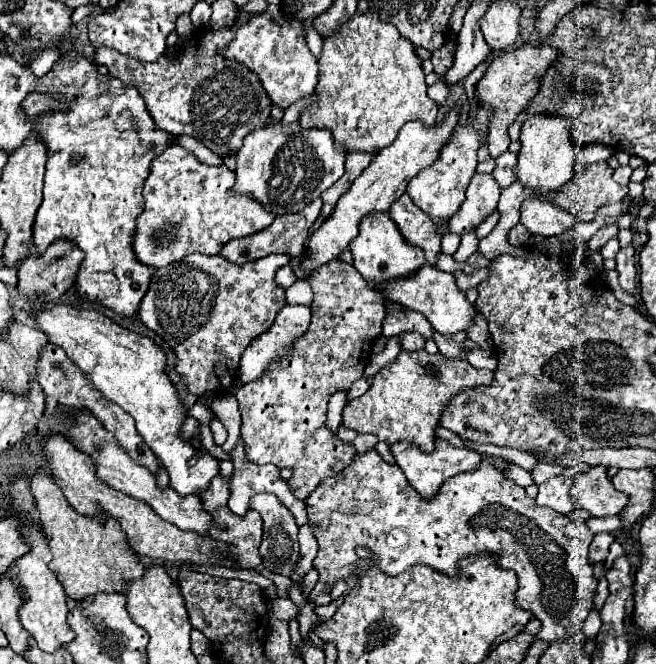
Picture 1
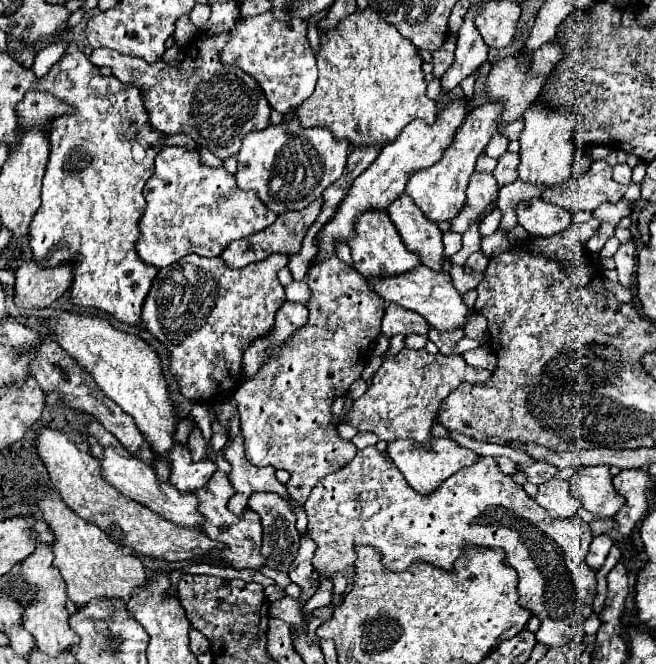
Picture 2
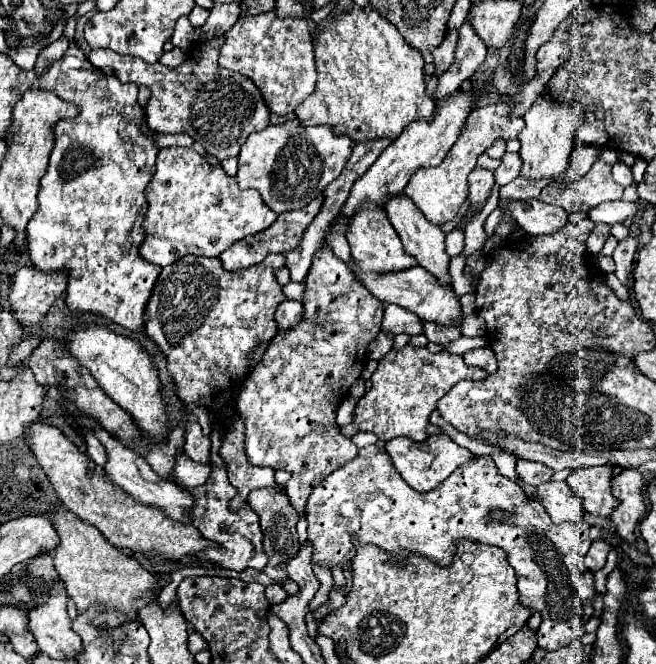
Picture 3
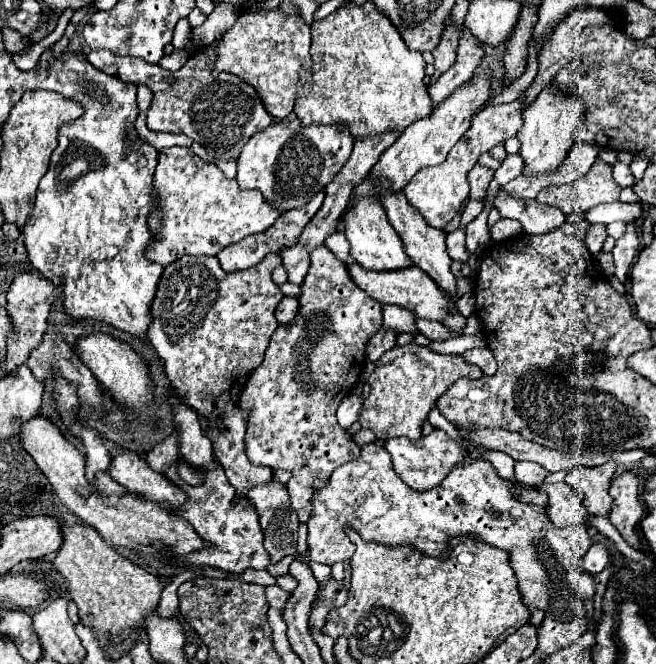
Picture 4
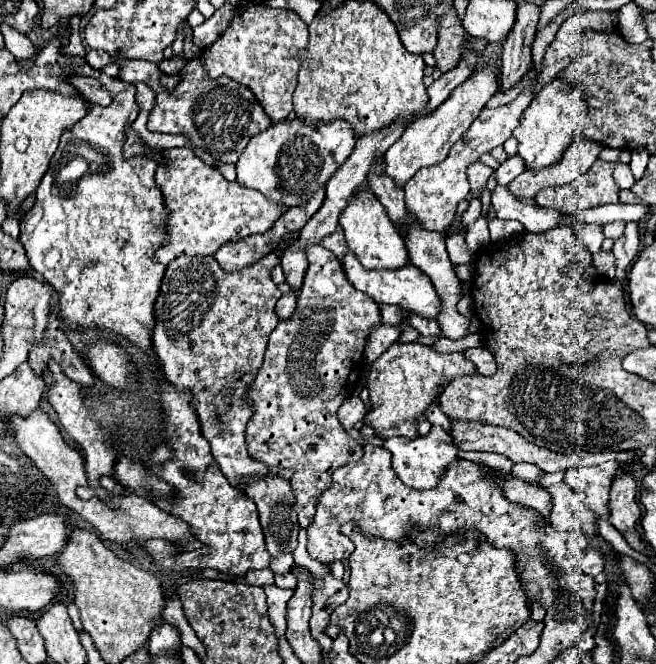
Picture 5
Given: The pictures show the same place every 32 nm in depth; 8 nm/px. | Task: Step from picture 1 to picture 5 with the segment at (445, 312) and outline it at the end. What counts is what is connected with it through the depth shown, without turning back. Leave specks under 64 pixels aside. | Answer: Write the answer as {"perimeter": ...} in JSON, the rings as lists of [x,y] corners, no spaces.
{"perimeter":[[[350,252],[342,258],[342,266],[344,266],[344,272],[346,272],[348,280],[352,282],[352,286],[366,292],[378,304],[396,304],[404,310],[420,314],[422,318],[438,318],[442,300],[438,298],[438,292],[434,292],[430,278],[422,270],[418,270],[416,266],[408,264],[404,268],[398,268],[398,270],[366,270],[358,264],[354,254],[350,254]]]}

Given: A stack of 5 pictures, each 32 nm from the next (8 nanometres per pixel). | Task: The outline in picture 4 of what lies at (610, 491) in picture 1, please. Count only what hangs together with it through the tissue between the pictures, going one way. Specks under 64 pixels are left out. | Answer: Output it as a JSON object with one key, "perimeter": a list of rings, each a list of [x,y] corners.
{"perimeter":[[[606,462],[596,468],[574,468],[566,476],[570,488],[584,498],[584,506],[588,514],[608,516],[614,500],[608,494],[610,480],[614,478],[614,470],[618,464]]]}

